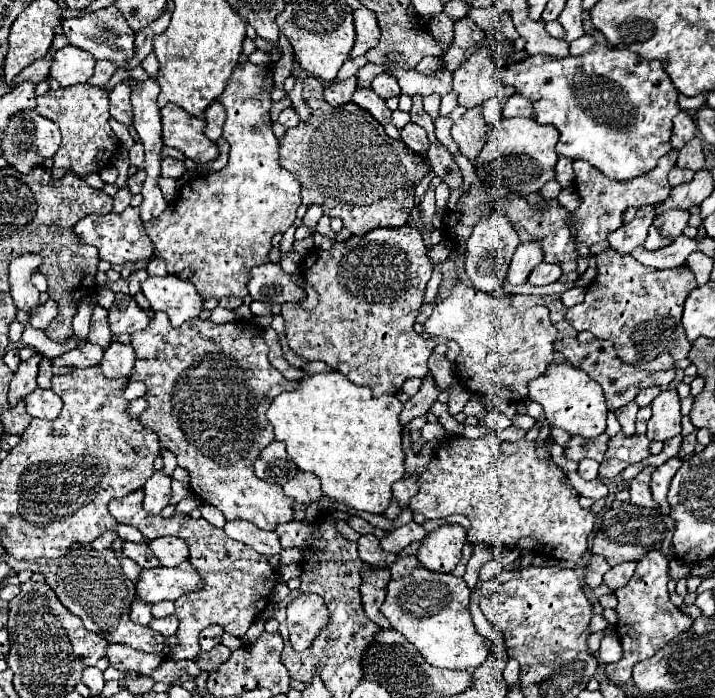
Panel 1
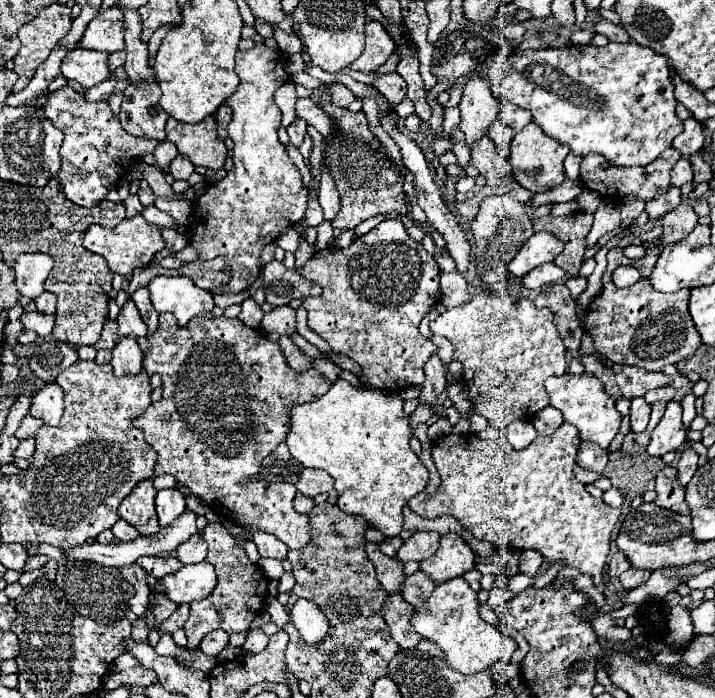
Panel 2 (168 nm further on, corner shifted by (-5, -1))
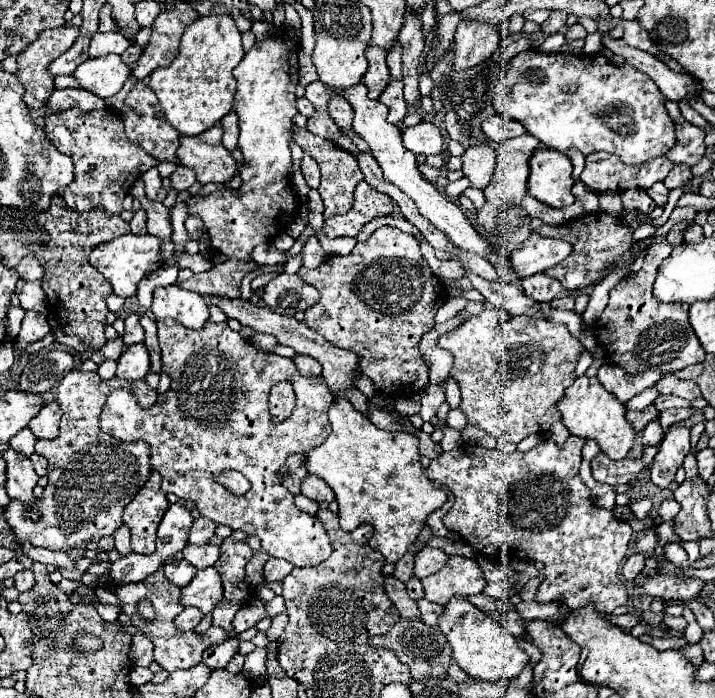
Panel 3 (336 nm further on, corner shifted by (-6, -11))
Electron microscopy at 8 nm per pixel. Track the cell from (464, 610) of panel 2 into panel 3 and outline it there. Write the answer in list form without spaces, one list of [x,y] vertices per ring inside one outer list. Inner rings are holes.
[[[453,596],[451,604],[445,604],[443,614],[439,616],[439,630],[453,650],[453,660],[463,672],[469,674],[469,678],[485,682],[493,682],[499,678],[515,678],[529,662],[529,656],[517,646],[515,638],[507,630],[503,630],[493,618],[475,608],[467,598]]]

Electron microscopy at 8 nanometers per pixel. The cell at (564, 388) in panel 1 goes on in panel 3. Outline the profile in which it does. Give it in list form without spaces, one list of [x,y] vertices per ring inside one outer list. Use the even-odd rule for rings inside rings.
[[[581,376],[577,378],[565,392],[565,396],[557,402],[557,410],[561,412],[561,422],[573,436],[583,440],[595,440],[599,448],[611,458],[621,460],[633,448],[635,432],[631,424],[625,420],[625,406],[615,398],[615,394],[607,392],[597,378]]]

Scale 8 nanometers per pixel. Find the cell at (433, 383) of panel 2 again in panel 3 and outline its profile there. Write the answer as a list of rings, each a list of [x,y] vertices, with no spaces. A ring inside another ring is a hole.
[[[459,312],[455,318],[439,324],[439,326],[435,326],[431,332],[427,332],[421,338],[419,350],[421,350],[421,356],[423,356],[425,364],[429,366],[429,382],[431,384],[443,384],[443,382],[447,382],[451,366],[453,366],[453,356],[447,350],[437,348],[437,338],[441,334],[445,334],[445,332],[451,332],[455,326],[462,324],[465,318],[467,318],[467,314]]]

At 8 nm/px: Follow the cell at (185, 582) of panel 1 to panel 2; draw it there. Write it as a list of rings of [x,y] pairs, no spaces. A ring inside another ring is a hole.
[[[208,562],[184,566],[176,574],[170,574],[160,580],[168,598],[176,604],[194,602],[210,596],[216,586],[216,572],[214,566]]]

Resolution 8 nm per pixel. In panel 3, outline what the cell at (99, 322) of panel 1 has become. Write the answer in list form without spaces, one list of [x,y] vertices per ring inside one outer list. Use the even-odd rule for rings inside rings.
[[[115,338],[115,340],[109,340],[101,350],[95,350],[91,358],[93,358],[97,364],[101,364],[103,360],[117,360],[117,358],[123,354],[123,350],[125,350],[123,340],[121,340],[121,338]]]

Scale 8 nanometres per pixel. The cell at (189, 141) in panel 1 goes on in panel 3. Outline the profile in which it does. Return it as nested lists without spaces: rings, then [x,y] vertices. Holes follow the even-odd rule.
[[[213,126],[205,134],[179,138],[177,160],[179,164],[193,168],[201,184],[229,182],[237,170],[237,162],[221,144],[221,134],[221,126]]]

